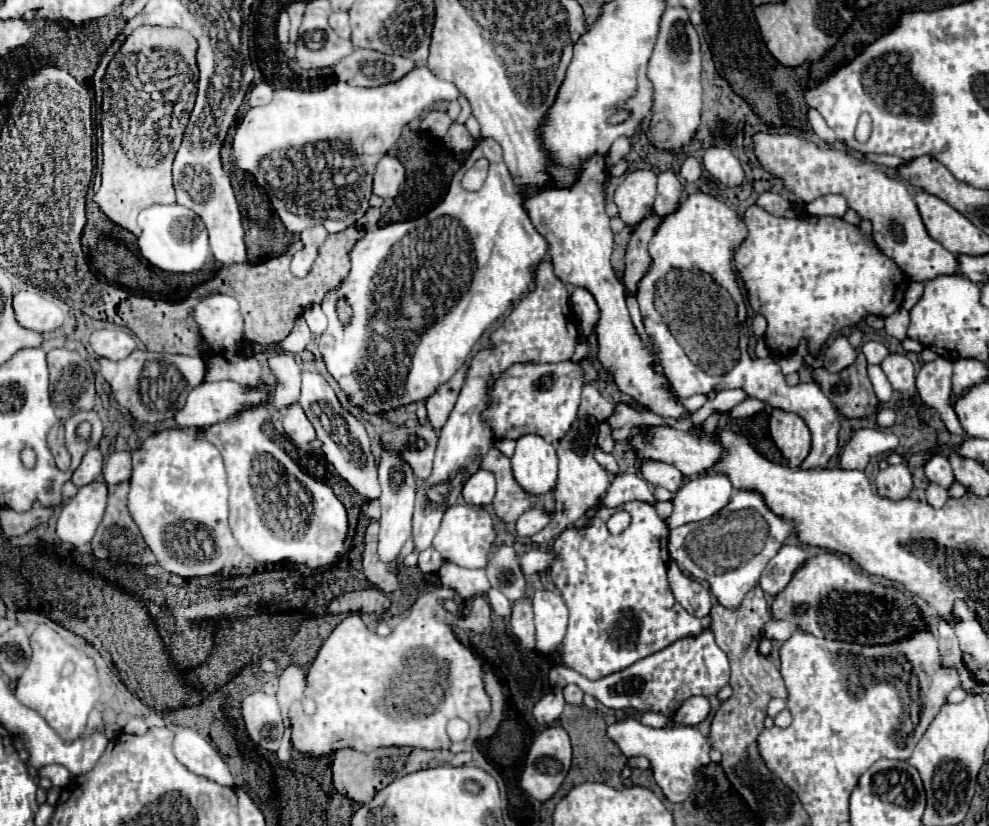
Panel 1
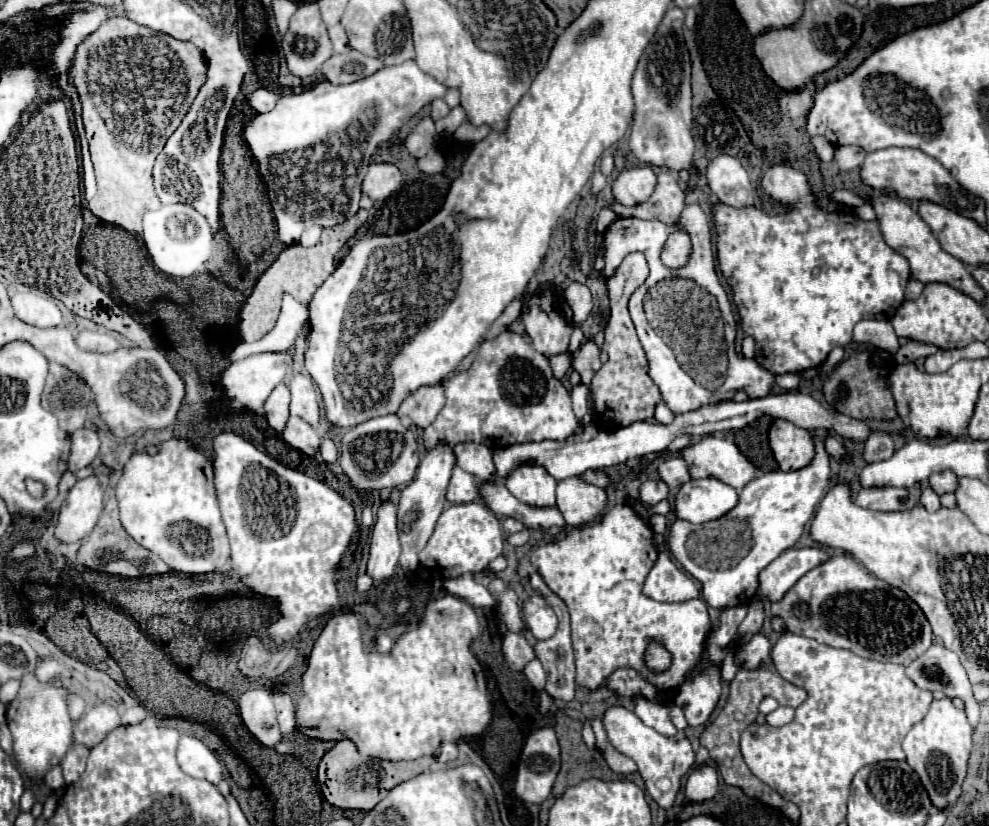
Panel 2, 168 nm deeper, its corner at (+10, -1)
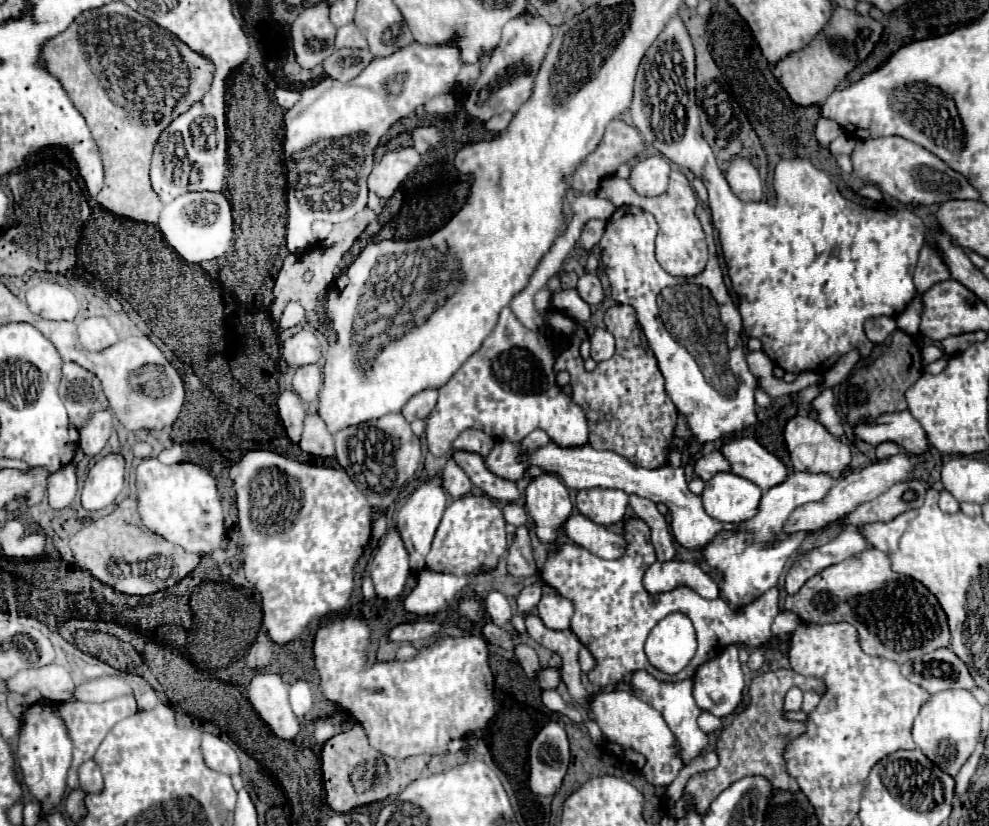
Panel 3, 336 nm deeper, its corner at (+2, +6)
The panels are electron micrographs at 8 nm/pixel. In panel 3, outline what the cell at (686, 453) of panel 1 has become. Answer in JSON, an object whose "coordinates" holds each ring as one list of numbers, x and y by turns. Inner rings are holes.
{"coordinates":[[748,437,730,439,720,447,720,453,730,463,734,475,752,481,762,491,786,479,788,473,786,465,778,457,768,453,756,439,748,439]]}

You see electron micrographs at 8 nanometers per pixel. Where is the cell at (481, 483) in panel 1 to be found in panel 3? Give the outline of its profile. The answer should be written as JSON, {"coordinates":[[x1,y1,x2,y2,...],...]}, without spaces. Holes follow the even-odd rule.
{"coordinates":[[450,459,446,463,446,467,442,469,442,475,444,475,444,485,446,485,446,491,452,495,452,497,464,497,472,491,472,481,468,479,468,475,456,465,454,459]]}

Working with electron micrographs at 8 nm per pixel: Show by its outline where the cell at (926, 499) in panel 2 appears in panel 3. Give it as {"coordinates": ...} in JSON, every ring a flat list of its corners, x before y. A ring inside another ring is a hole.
{"coordinates":[[942,491,940,493,940,509,944,511,944,513,956,513,958,509,960,509,960,505,958,505,958,501,948,493,948,491]]}

